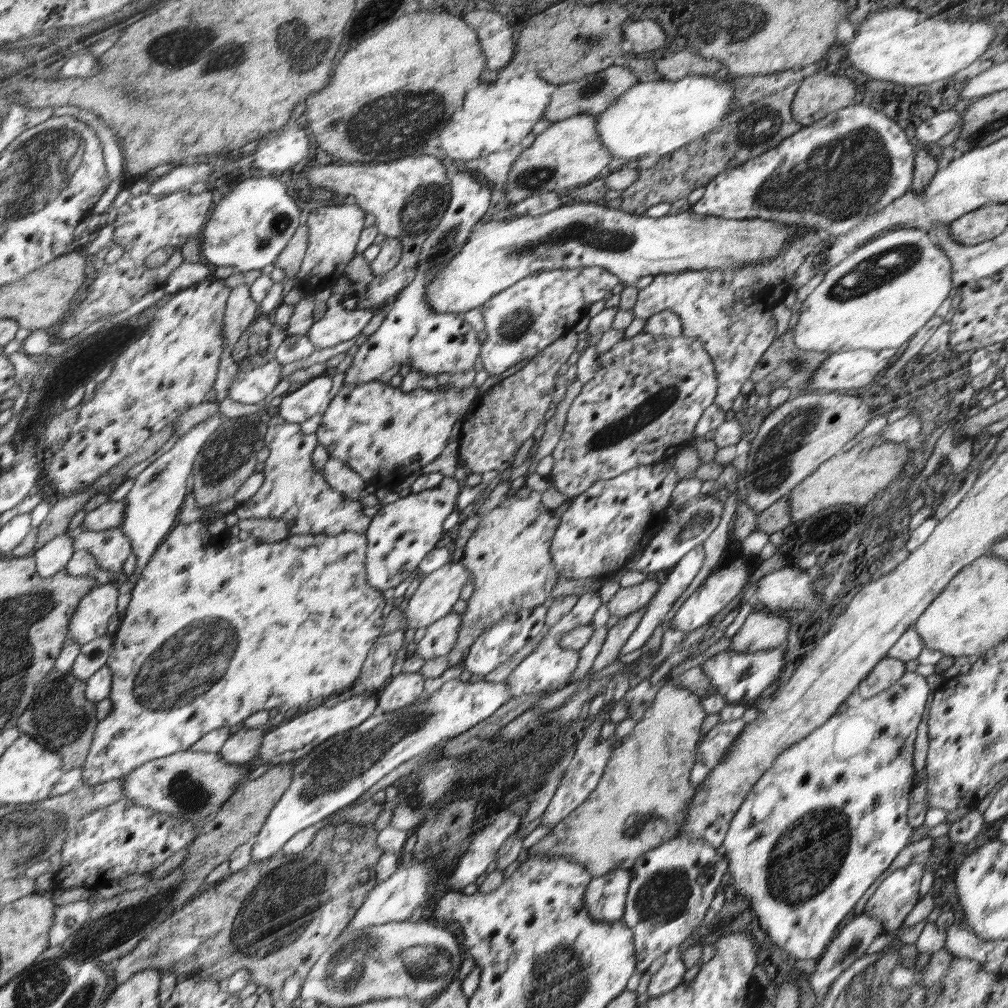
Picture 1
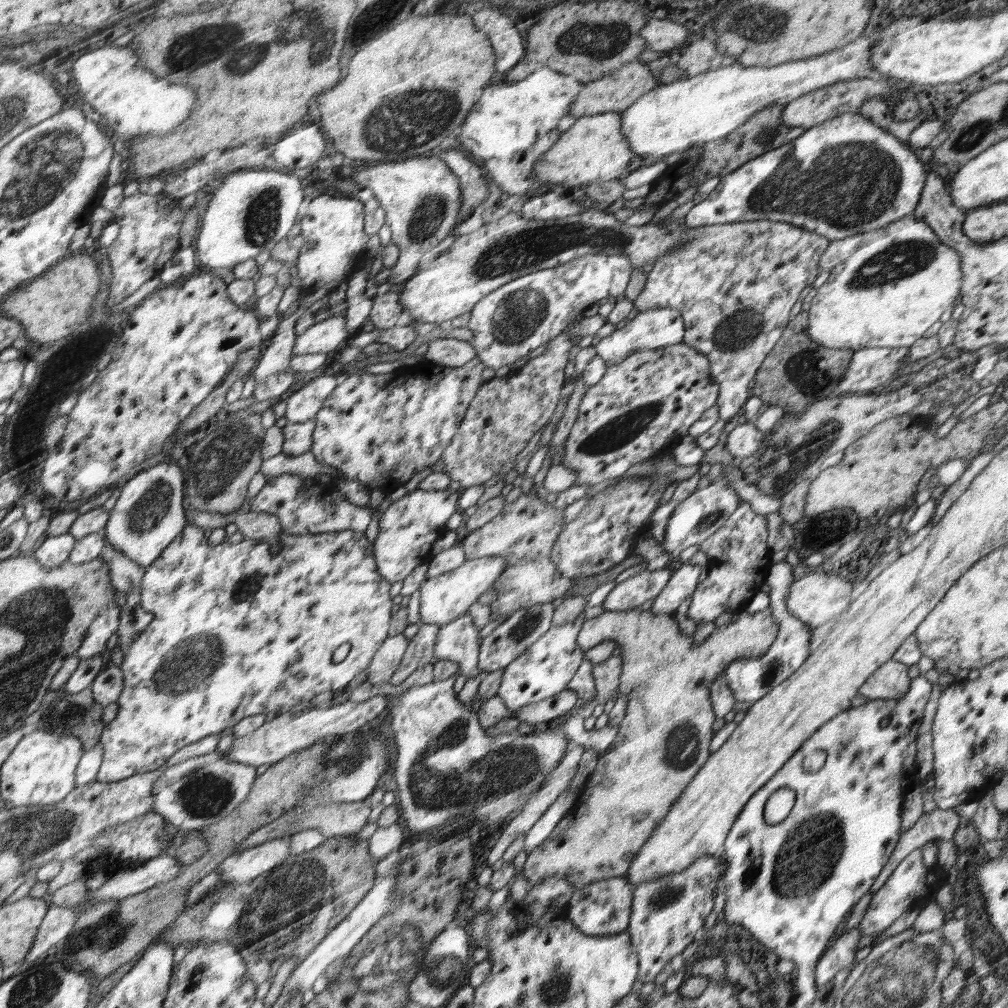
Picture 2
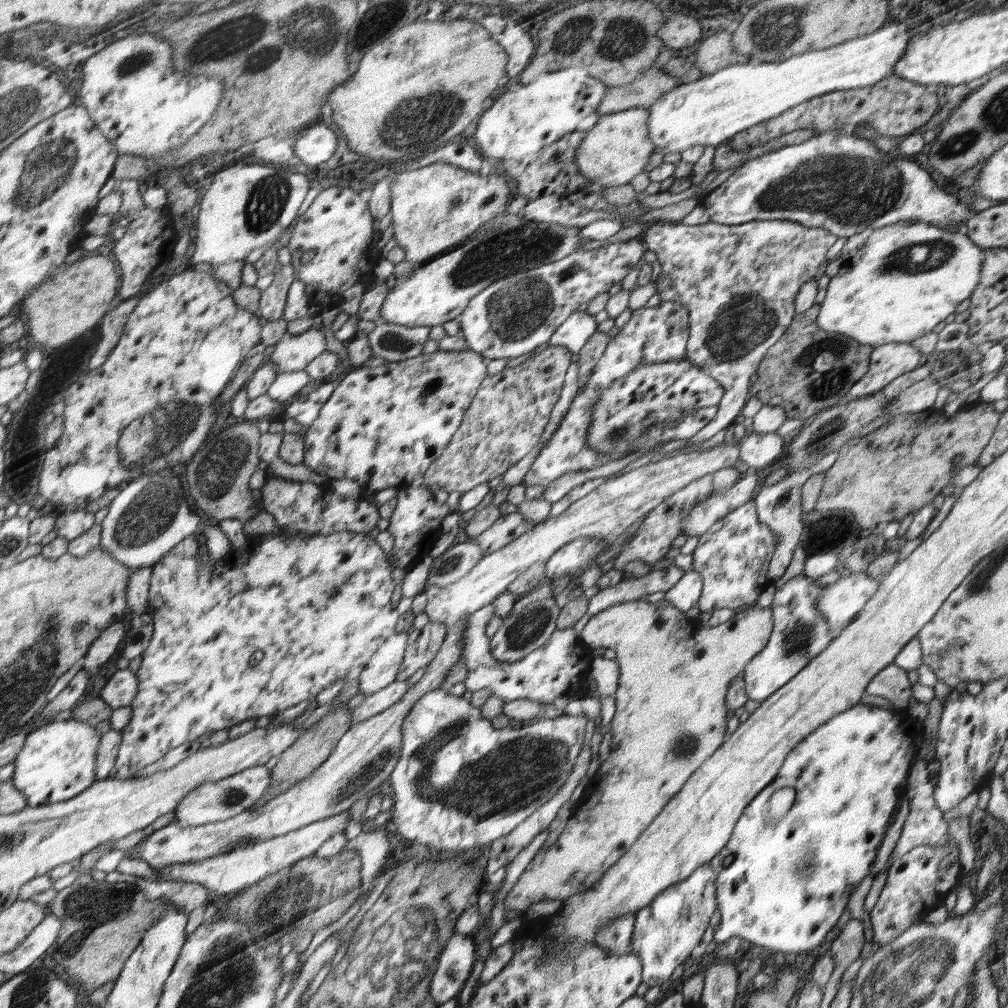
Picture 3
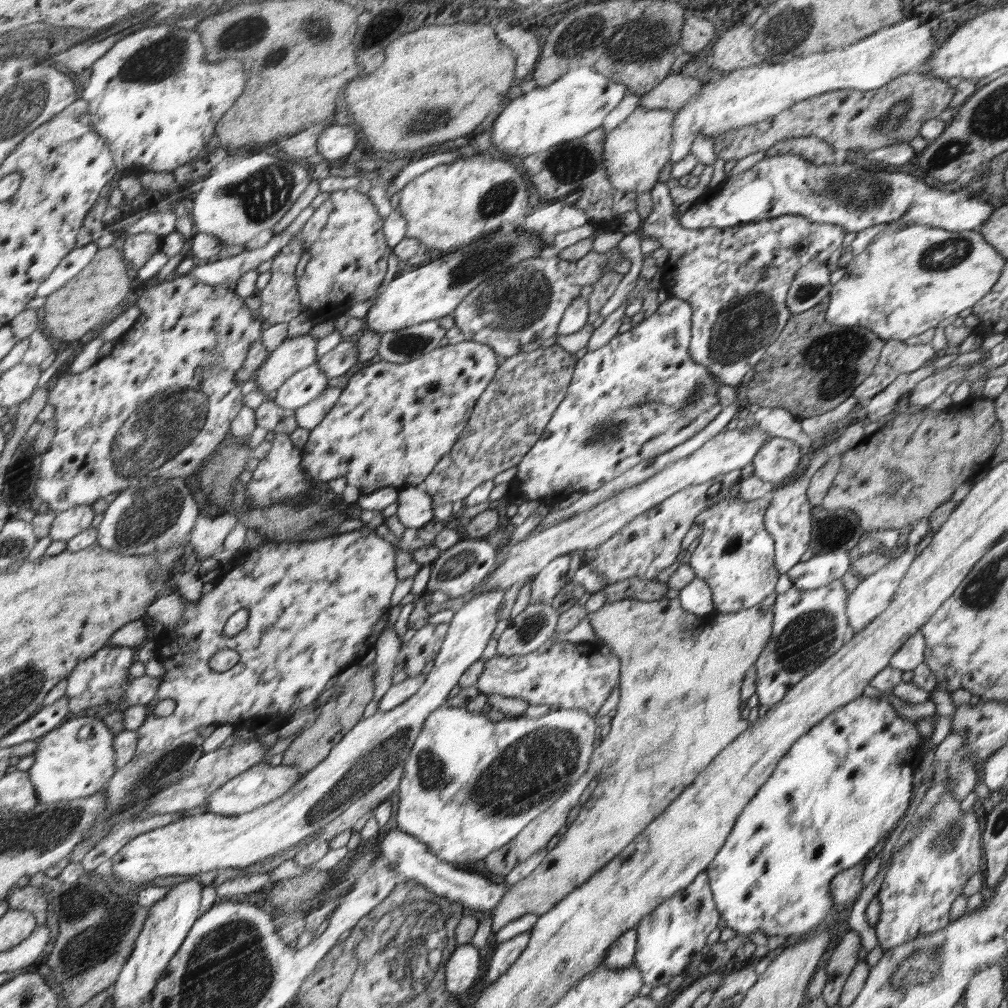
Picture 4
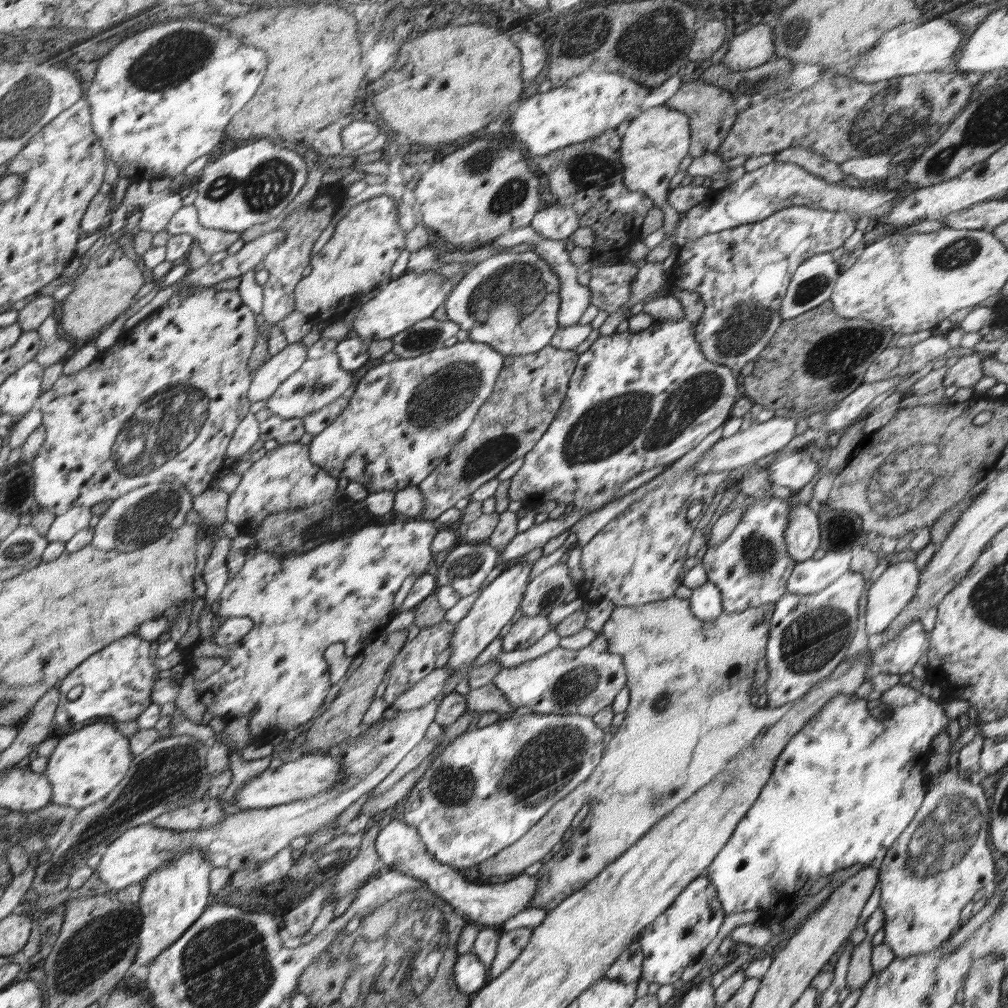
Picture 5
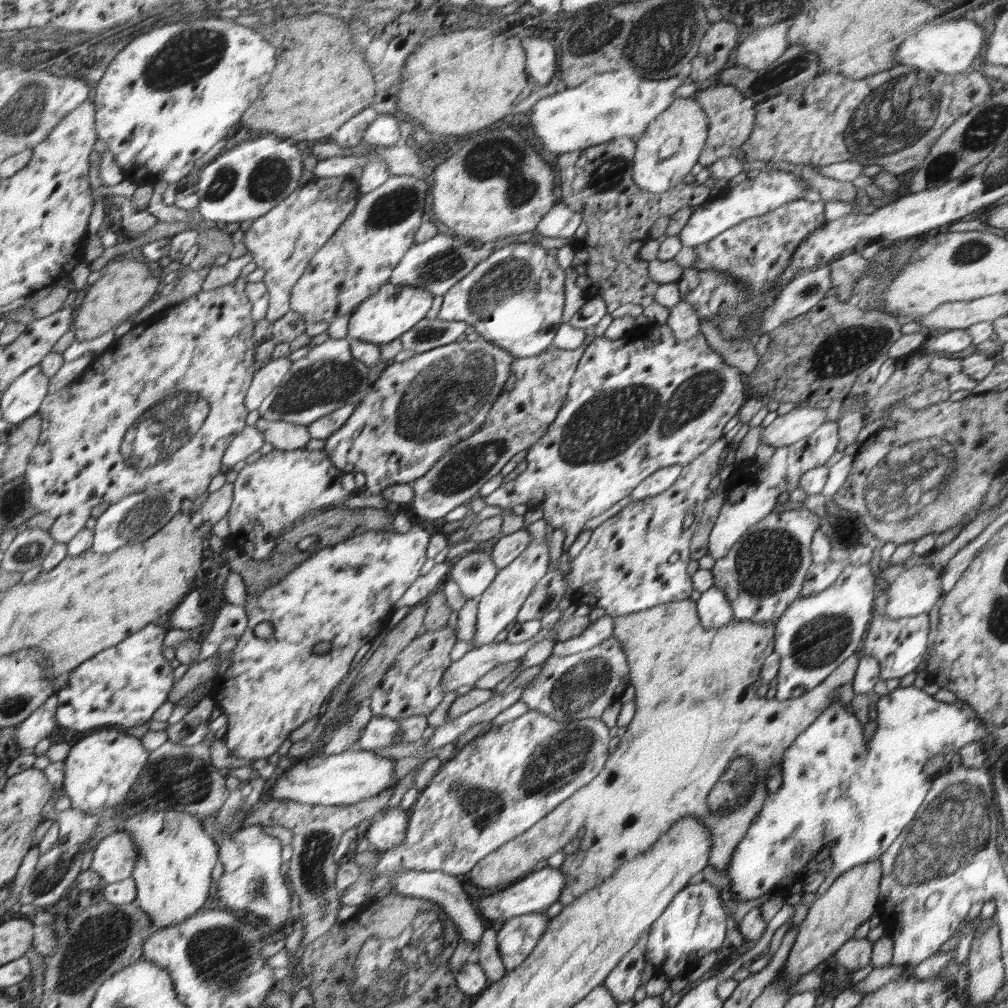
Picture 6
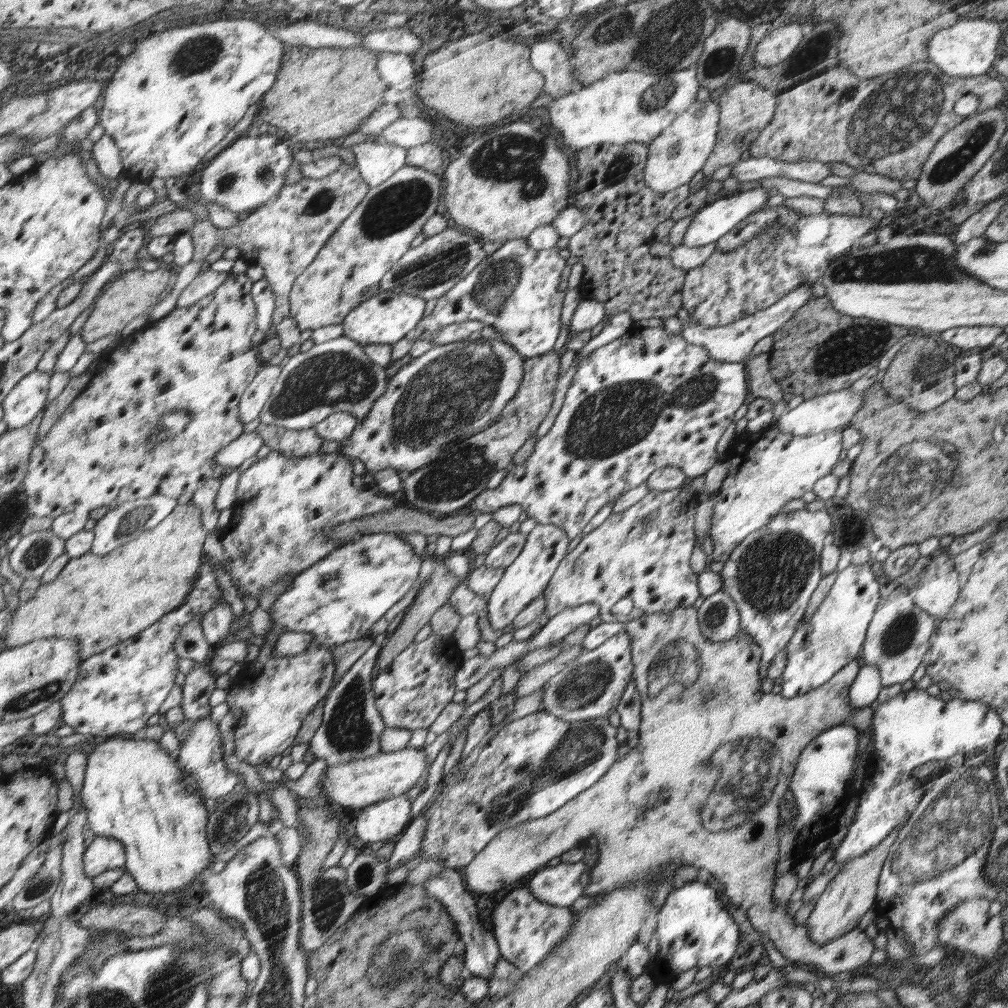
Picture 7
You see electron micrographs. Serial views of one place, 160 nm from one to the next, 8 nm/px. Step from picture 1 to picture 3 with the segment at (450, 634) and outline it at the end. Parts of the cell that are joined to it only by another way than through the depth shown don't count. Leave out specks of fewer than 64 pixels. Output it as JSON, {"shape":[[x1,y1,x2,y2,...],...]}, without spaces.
{"shape":[[490,603,467,618,466,642,464,642,461,660,468,669,468,676,464,680,467,690,476,692,482,688,488,688,493,695,502,698,506,703,521,699,550,703,562,696,572,698,581,695,580,690,583,684,586,684,590,678,594,648,586,645,573,627,555,631,545,647,526,655,525,659,514,663,504,663,492,656,490,640,485,634,487,622,494,616,494,611,494,605]]}

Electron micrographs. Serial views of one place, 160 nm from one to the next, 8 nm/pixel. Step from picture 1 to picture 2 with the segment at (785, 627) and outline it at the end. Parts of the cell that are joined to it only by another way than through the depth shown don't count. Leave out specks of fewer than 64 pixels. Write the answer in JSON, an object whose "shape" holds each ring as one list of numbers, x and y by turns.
{"shape":[[631,608,630,610,605,611,598,617,585,619,584,626,581,628,581,633,577,637,577,644,581,649,586,650,590,647,597,647,597,645,602,642,612,640,612,642,616,642,616,646,622,650,621,658,623,664,622,673,618,684,618,691,630,691,624,694,628,701,628,705,624,720,620,723,618,733,614,741,609,745,605,752,603,752,602,757,598,758,596,770,589,775,584,787,580,790,581,793,579,793,579,795,575,798,573,807,562,817,562,820,555,826,555,829,548,835,548,838,532,850,532,852,528,853,523,871,524,878,526,878,529,882,529,887,541,883,541,880,546,877,554,875,552,874,552,872,556,872,556,870,554,870,554,858,556,858,556,854,554,854,554,852,556,852,556,850,560,850,560,852,558,852,558,854,560,854,560,856,558,856,558,860,560,860,560,858,562,858,562,846,570,840,568,832,570,832,572,828,576,830,576,824,580,824,580,820,586,816,584,812,586,812,592,804,598,804,598,802,604,802,604,804,606,804,606,814,604,814,604,832,598,832,598,840,596,840,594,844,584,844,584,847,586,847,586,854,582,852,580,856,576,856,576,858,592,858,592,860,596,860,596,862,598,862,598,868,596,868,596,870,568,870,567,877,569,878,569,881,574,884,575,890,578,890,584,888,590,883,595,883,612,877,624,876,629,871,629,867,631,866,633,859,639,854,639,852,641,852,641,849,645,846,647,839,651,838,651,834,653,834,655,828,663,822,665,816,669,814,669,811,673,808,673,804,677,802,679,796,681,796,683,792,685,792,685,789,689,787,690,782,694,780,694,777,696,777,697,773,701,771,704,764,707,762,707,759,712,754,710,752,710,743,715,735,714,732,712,732,712,724,714,724,716,716,714,716,714,712,712,712,712,704,710,704,710,684,712,684,714,679,718,678,720,674,724,674,724,672,726,672,726,668,728,668,729,665,734,663,736,660,757,658,764,655,764,652,768,651,768,649,774,645,774,641,776,641,778,637,778,632,780,632,779,624,773,619,772,614,768,611,768,609,761,610,757,613,741,612,735,616,732,616,723,623,718,623,711,636,707,640,704,640,703,644,695,645,694,636,692,636,692,634,686,634,686,636,684,636,684,634,680,634,678,624,676,624,676,619,672,620,672,618,670,618,670,614,675,615,675,612,667,612,666,614,654,616,651,609,640,612,637,608]]}

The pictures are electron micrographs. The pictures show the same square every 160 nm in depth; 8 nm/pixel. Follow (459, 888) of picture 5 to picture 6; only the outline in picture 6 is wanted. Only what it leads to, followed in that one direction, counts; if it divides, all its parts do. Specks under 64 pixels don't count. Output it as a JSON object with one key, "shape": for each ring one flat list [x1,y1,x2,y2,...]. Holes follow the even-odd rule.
{"shape":[[394,807,388,813,379,810,371,819,371,825,365,832,365,846,375,851,388,851,396,848,407,837,409,811],[544,867,538,872,530,873,524,880,519,880,516,884,510,885,510,888,502,889,492,896,486,896,482,900,478,900,477,909,480,910,480,917,493,923,504,924,514,916,526,915,537,911,542,911,551,904,558,904,559,896,565,887,566,878,563,871,559,868]]}

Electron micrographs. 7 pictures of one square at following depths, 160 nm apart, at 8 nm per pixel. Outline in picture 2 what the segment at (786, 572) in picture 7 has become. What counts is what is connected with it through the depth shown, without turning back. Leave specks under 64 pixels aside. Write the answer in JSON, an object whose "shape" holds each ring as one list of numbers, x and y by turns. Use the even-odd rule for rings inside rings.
{"shape":[[742,503,726,519,726,522,711,534,704,542,698,545,703,553,712,552,734,552,732,558,720,566,708,568,706,579,698,584,697,590,692,593,692,601,686,616,692,627,712,622,718,618,724,610,730,610,730,598,732,598,732,610,738,608,740,602,746,600,746,588,748,588,748,600,760,592,762,586,762,562,764,562,764,578,770,566,770,556,768,556,768,544,766,544,766,520,764,515,756,514,750,503],[732,594,732,596,730,596]]}

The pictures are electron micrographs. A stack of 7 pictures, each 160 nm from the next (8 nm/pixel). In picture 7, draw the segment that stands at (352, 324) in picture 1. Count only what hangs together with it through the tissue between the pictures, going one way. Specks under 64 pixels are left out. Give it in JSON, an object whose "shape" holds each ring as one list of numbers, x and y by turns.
{"shape":[[266,364,241,396,239,416,244,424,257,418,281,373,280,365]]}

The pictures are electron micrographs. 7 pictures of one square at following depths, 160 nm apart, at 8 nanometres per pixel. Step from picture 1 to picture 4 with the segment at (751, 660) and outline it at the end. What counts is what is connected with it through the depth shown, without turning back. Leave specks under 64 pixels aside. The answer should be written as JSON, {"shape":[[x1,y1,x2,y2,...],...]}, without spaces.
{"shape":[[840,579,812,590,792,587,782,594,776,594,772,635,757,663,753,665,756,667,755,694,760,705,770,708,776,706,798,682,824,664,830,656,841,651,846,638,852,636,846,634,849,617,845,606,849,594]]}

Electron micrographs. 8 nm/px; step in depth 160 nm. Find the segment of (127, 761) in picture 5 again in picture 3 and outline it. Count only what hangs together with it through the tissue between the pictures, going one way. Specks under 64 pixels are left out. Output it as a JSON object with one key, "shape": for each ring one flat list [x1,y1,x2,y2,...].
{"shape":[[63,717,60,722,50,722,36,729,28,737,25,749,15,760,16,775,14,783,27,797,30,807,42,806,44,804,64,803,76,798,82,792,88,790,98,782,98,757,104,734,100,728,92,724,86,724,78,719]]}

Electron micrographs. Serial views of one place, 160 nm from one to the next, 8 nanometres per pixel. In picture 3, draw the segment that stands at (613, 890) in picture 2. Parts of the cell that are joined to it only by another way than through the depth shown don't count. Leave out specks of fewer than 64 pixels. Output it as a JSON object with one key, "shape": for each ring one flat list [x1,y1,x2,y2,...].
{"shape":[[622,916,602,926,597,932,595,944,608,950,611,955,619,955,630,951,635,916]]}

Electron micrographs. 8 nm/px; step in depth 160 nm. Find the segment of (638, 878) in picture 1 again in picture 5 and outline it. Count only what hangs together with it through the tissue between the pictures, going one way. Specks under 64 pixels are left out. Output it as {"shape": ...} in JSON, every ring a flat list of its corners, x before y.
{"shape":[[705,874,694,879,677,896,676,902,638,936,643,956,641,978,646,982,658,982,662,985,676,982,682,974,682,968,686,968,690,960,700,954,718,934,720,925,724,922,724,912,713,881]]}

